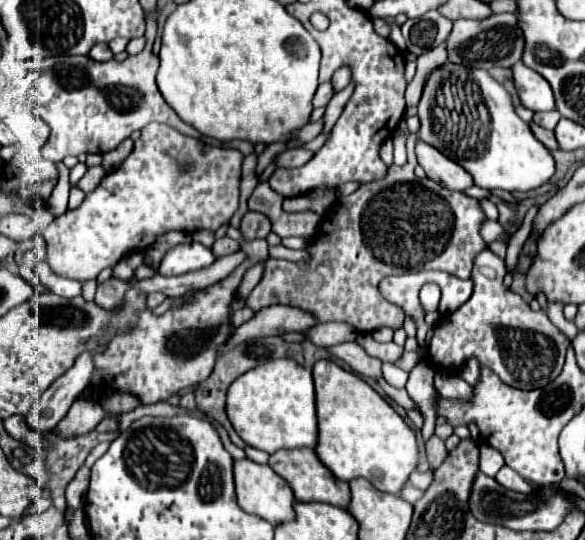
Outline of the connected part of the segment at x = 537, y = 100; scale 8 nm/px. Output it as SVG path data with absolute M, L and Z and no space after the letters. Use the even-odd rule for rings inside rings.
M515 63L511 67L513 83L517 89L517 95L521 99L521 105L531 111L553 111L555 99L549 83L533 69L525 67L523 63Z

